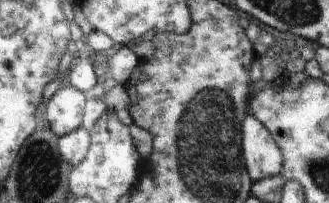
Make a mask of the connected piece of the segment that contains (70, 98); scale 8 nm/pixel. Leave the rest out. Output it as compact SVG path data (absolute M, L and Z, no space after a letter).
M69 84L62 85L46 105L44 120L58 139L81 126L86 96Z

